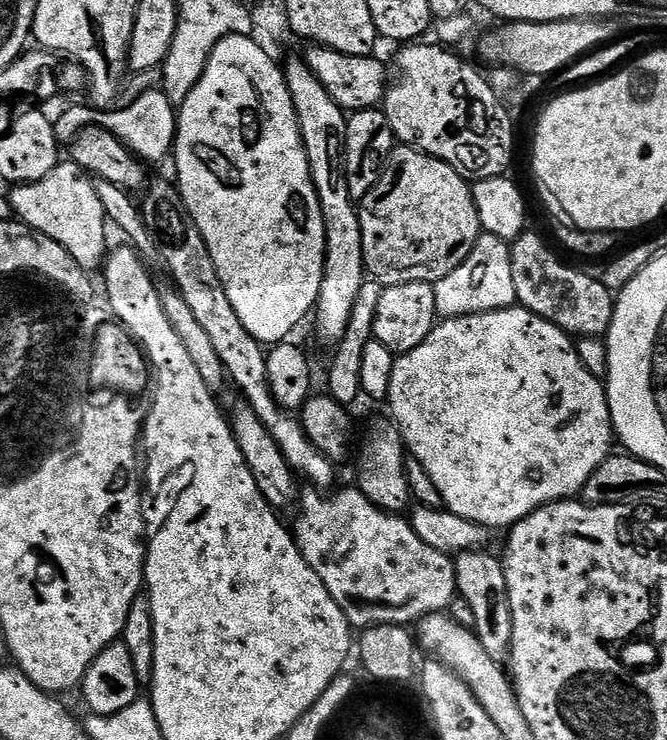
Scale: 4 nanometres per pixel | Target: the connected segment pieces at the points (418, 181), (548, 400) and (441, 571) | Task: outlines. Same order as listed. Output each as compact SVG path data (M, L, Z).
M407 146L393 147L374 190L359 201L358 211L364 267L367 275L384 288L402 286L406 282L426 282L434 286L460 265L482 235L469 181L459 176L446 162Z
M519 306L441 319L422 346L414 346L414 350L405 356L396 356L386 404L392 407L391 419L399 428L403 445L411 459L422 462L434 486L438 486L438 494L442 494L444 499L444 508L489 530L507 530L542 506L583 493L590 474L594 474L594 470L598 470L598 466L602 466L604 459L610 455L608 443L614 440L605 385L601 377L590 374L588 367L578 358L573 337L558 326L546 322L546 318L538 318L538 314Z
M356 486L339 488L331 494L308 490L305 496L303 493L299 497L300 517L294 527L294 539L300 547L302 558L306 558L314 574L322 578L326 590L330 590L330 598L338 602L349 625L356 630L375 628L377 624L412 626L426 616L447 613L452 600L458 596L453 561L445 553L430 550L430 546L426 546L426 542L414 534L411 523L403 515L380 509L364 497Z

